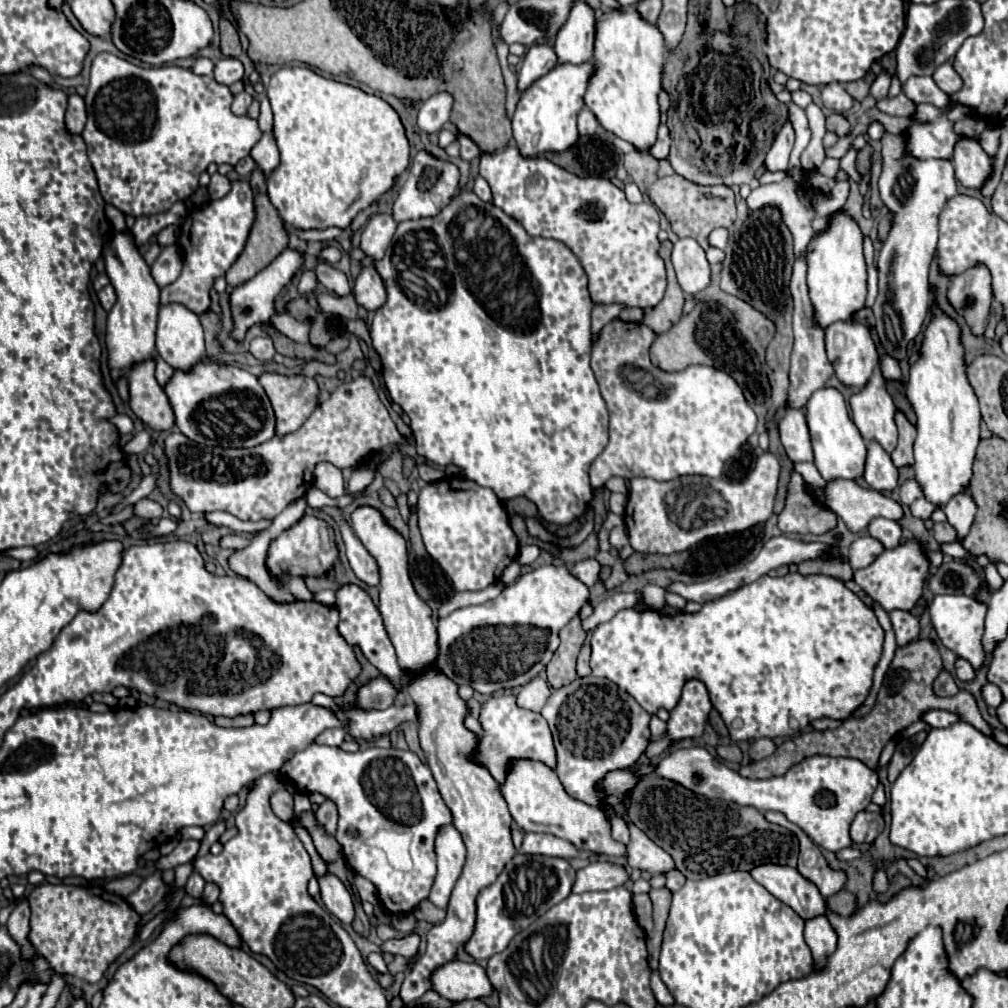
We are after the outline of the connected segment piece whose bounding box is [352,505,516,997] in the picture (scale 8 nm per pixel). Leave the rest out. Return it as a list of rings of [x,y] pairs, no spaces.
[[[362,505],[362,507],[356,507],[352,511],[352,531],[356,533],[356,537],[360,539],[360,543],[366,547],[366,551],[378,563],[378,569],[380,569],[380,605],[378,605],[378,609],[382,613],[386,633],[388,633],[388,637],[390,637],[390,641],[392,641],[392,645],[396,649],[396,657],[398,657],[400,669],[404,673],[412,675],[412,679],[406,685],[406,691],[408,691],[408,695],[414,701],[416,711],[418,711],[420,747],[426,753],[428,767],[432,769],[432,775],[436,779],[438,791],[440,791],[444,803],[448,805],[448,809],[452,811],[452,823],[460,831],[460,835],[462,835],[462,839],[466,843],[466,849],[468,849],[468,859],[466,859],[464,871],[462,871],[462,875],[460,875],[460,879],[458,879],[458,883],[456,883],[456,887],[452,891],[452,897],[450,897],[450,903],[448,903],[448,909],[446,909],[448,915],[446,915],[446,919],[440,925],[434,925],[428,931],[428,949],[416,961],[414,969],[406,975],[406,979],[402,983],[402,989],[400,989],[400,997],[402,997],[402,993],[424,993],[424,991],[428,991],[430,989],[428,977],[430,977],[432,969],[438,967],[438,965],[442,965],[442,963],[446,963],[446,961],[450,961],[450,959],[454,959],[456,949],[460,945],[464,945],[466,939],[474,931],[474,919],[476,919],[474,899],[476,899],[478,891],[484,889],[484,887],[488,887],[490,883],[494,883],[494,879],[502,873],[504,865],[516,855],[516,849],[514,849],[512,837],[510,837],[512,817],[508,813],[506,801],[502,799],[502,795],[498,791],[498,783],[490,775],[490,771],[476,761],[480,737],[464,725],[464,719],[470,713],[468,703],[458,695],[458,685],[436,667],[436,659],[438,659],[438,631],[436,631],[436,623],[434,623],[434,617],[432,617],[432,609],[416,595],[416,591],[412,587],[412,581],[410,581],[410,575],[408,575],[408,549],[406,549],[404,537],[386,521],[386,517],[378,509],[374,509],[370,505]]]

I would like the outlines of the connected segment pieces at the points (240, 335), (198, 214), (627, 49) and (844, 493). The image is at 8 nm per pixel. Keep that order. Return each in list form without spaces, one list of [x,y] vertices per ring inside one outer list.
[[[286,249],[284,253],[280,253],[266,269],[262,269],[256,277],[252,277],[250,281],[238,285],[232,293],[230,293],[230,311],[232,311],[232,331],[230,331],[230,337],[234,341],[244,341],[244,335],[246,331],[256,325],[256,323],[262,322],[272,322],[275,325],[275,328],[279,332],[294,331],[296,328],[296,323],[293,323],[290,316],[286,313],[278,313],[276,307],[274,307],[274,297],[280,293],[280,289],[298,273],[302,265],[302,255],[292,251],[292,249]]]
[[[248,181],[232,183],[232,191],[226,197],[212,201],[198,211],[192,211],[184,219],[178,237],[178,243],[184,251],[184,269],[174,283],[162,289],[160,295],[162,305],[180,301],[194,313],[206,311],[210,305],[208,291],[212,289],[214,279],[222,277],[228,271],[228,267],[238,259],[248,239],[248,231],[252,223],[254,223],[254,197]]]
[[[620,9],[604,13],[596,23],[596,45],[594,45],[594,65],[596,73],[594,79],[590,79],[590,87],[586,91],[584,103],[586,107],[596,115],[598,123],[614,133],[616,137],[632,143],[636,151],[646,153],[656,143],[656,131],[660,125],[660,105],[658,105],[658,93],[662,89],[662,71],[666,63],[666,45],[656,25],[646,23],[634,9]]]
[[[828,481],[822,489],[822,497],[826,507],[830,507],[854,533],[864,529],[874,517],[886,517],[894,521],[902,517],[900,503],[878,491],[864,489],[856,481]]]

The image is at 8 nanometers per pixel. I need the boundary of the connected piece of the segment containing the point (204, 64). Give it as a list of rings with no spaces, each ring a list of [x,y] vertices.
[[[200,57],[200,59],[196,59],[196,63],[194,63],[194,67],[192,67],[192,71],[196,73],[196,75],[212,75],[212,69],[214,69],[214,63],[210,61],[210,59],[206,59],[206,57]]]

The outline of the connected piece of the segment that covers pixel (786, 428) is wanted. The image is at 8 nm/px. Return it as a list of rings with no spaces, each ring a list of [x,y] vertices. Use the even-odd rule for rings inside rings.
[[[788,409],[784,419],[780,421],[778,429],[780,429],[780,441],[782,441],[784,451],[790,461],[794,461],[794,463],[812,461],[810,435],[806,431],[806,419],[804,419],[802,411]]]

